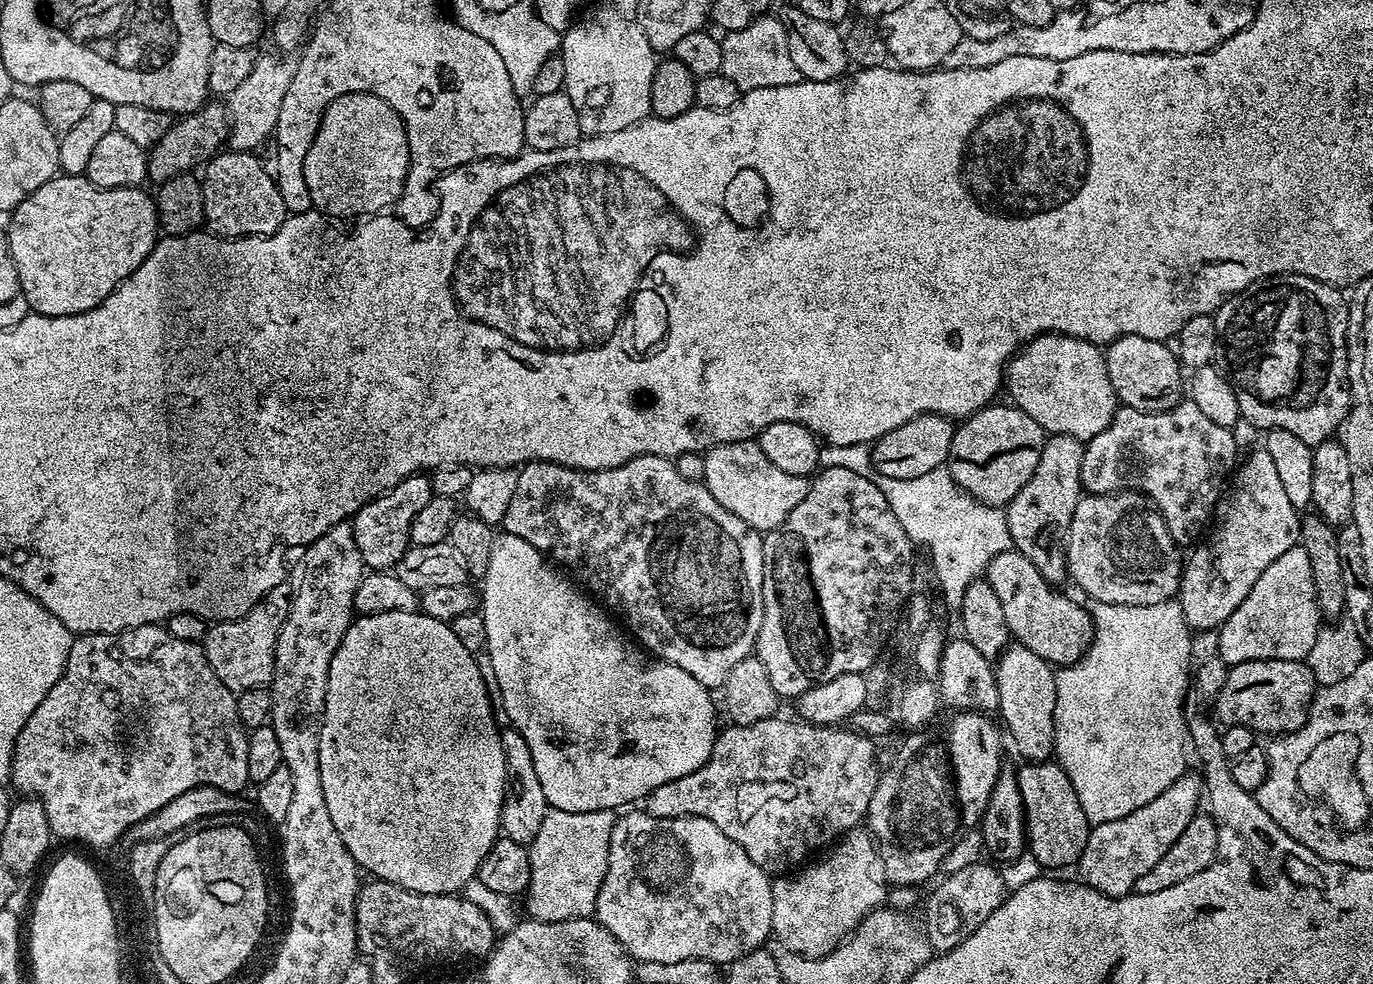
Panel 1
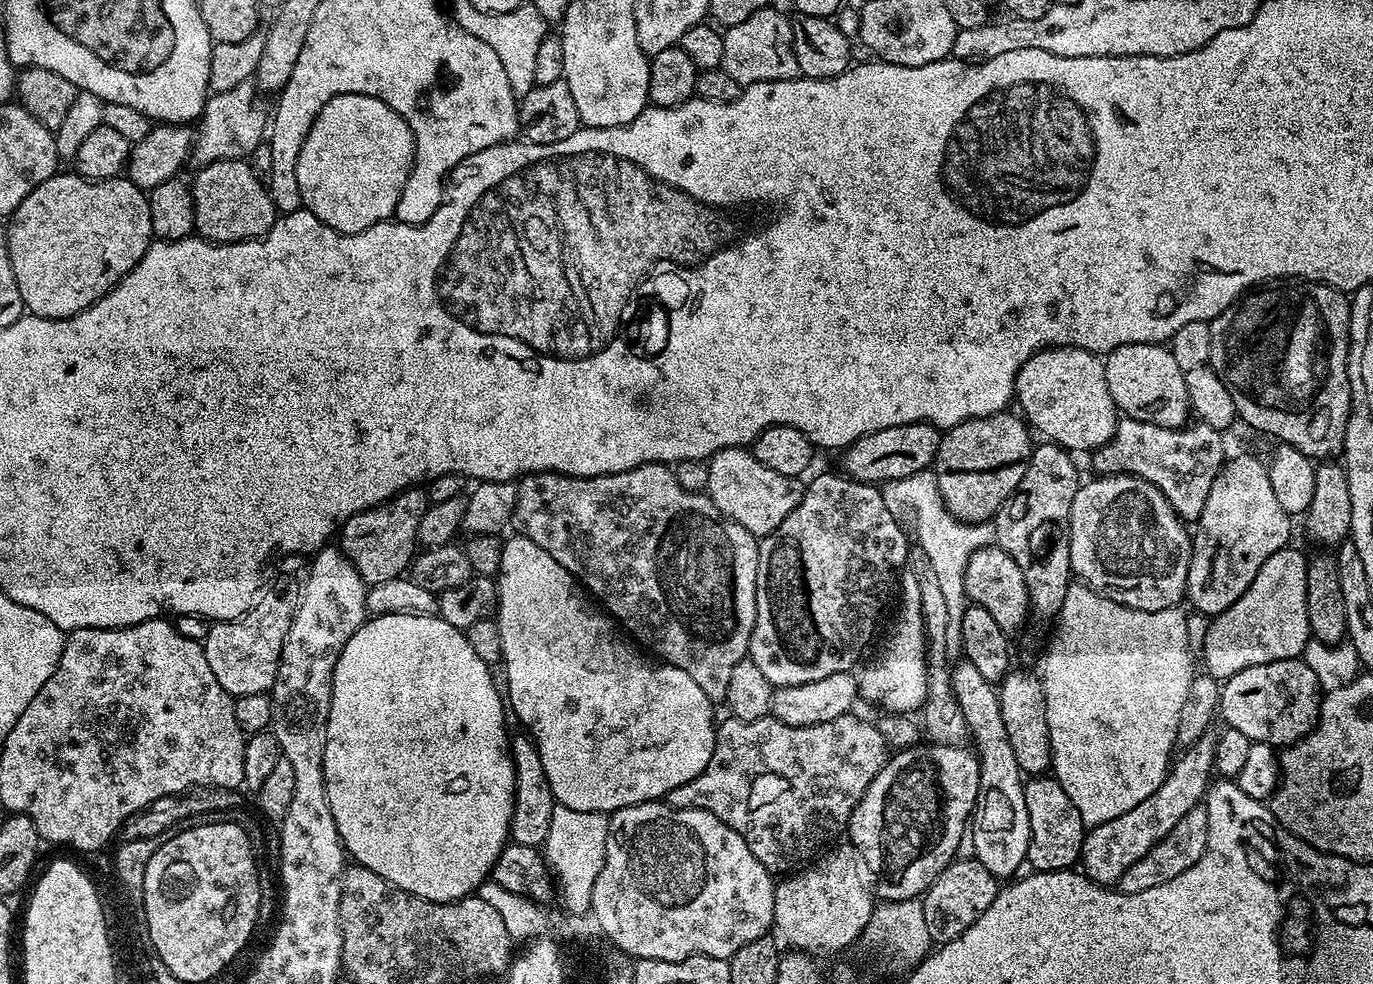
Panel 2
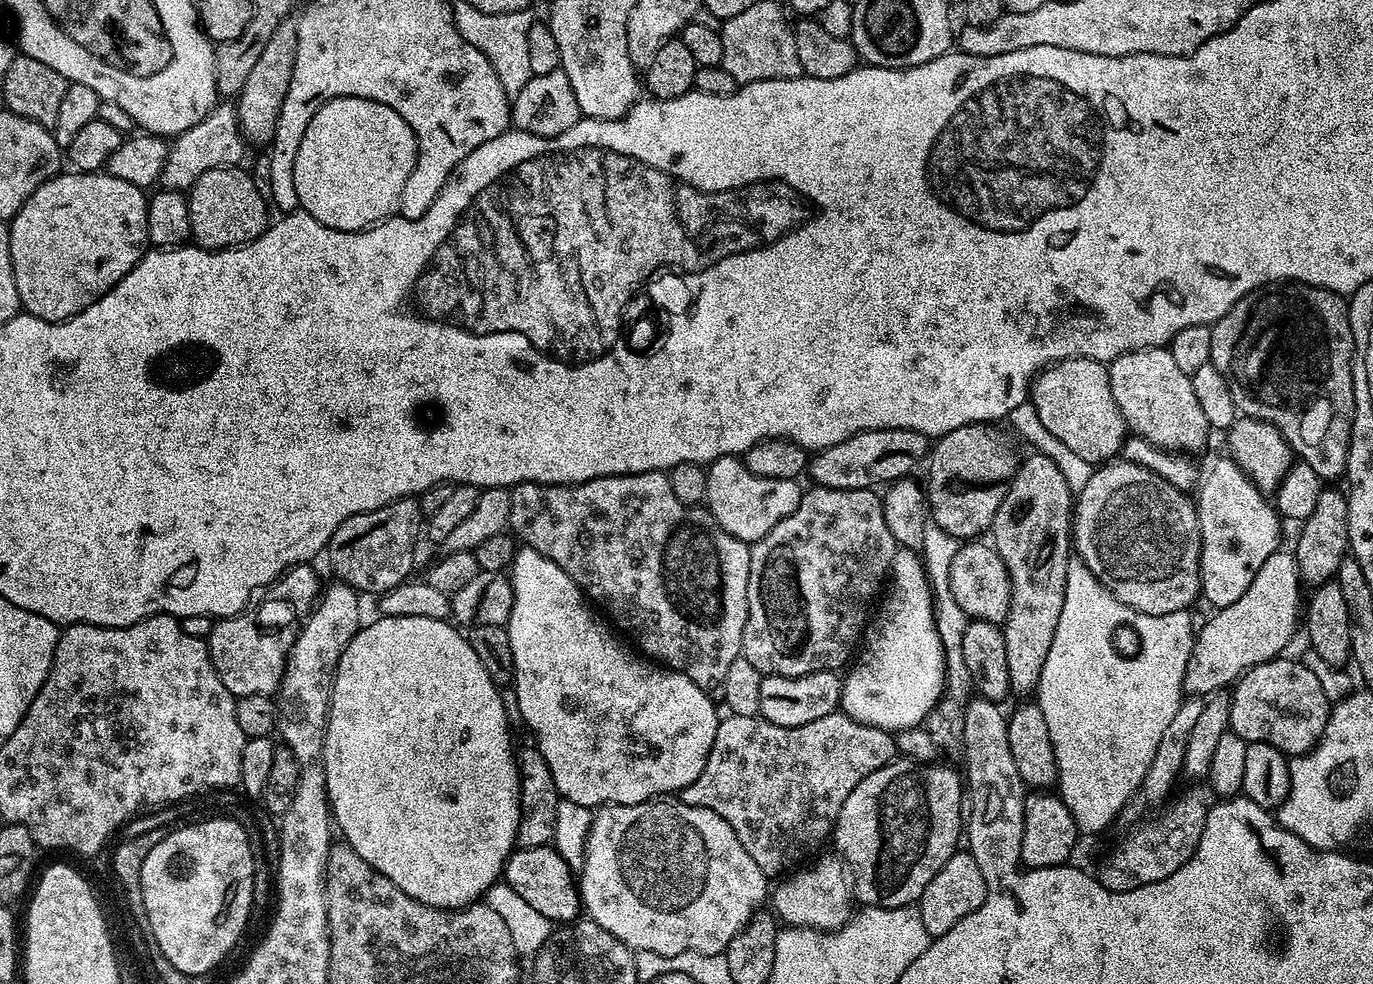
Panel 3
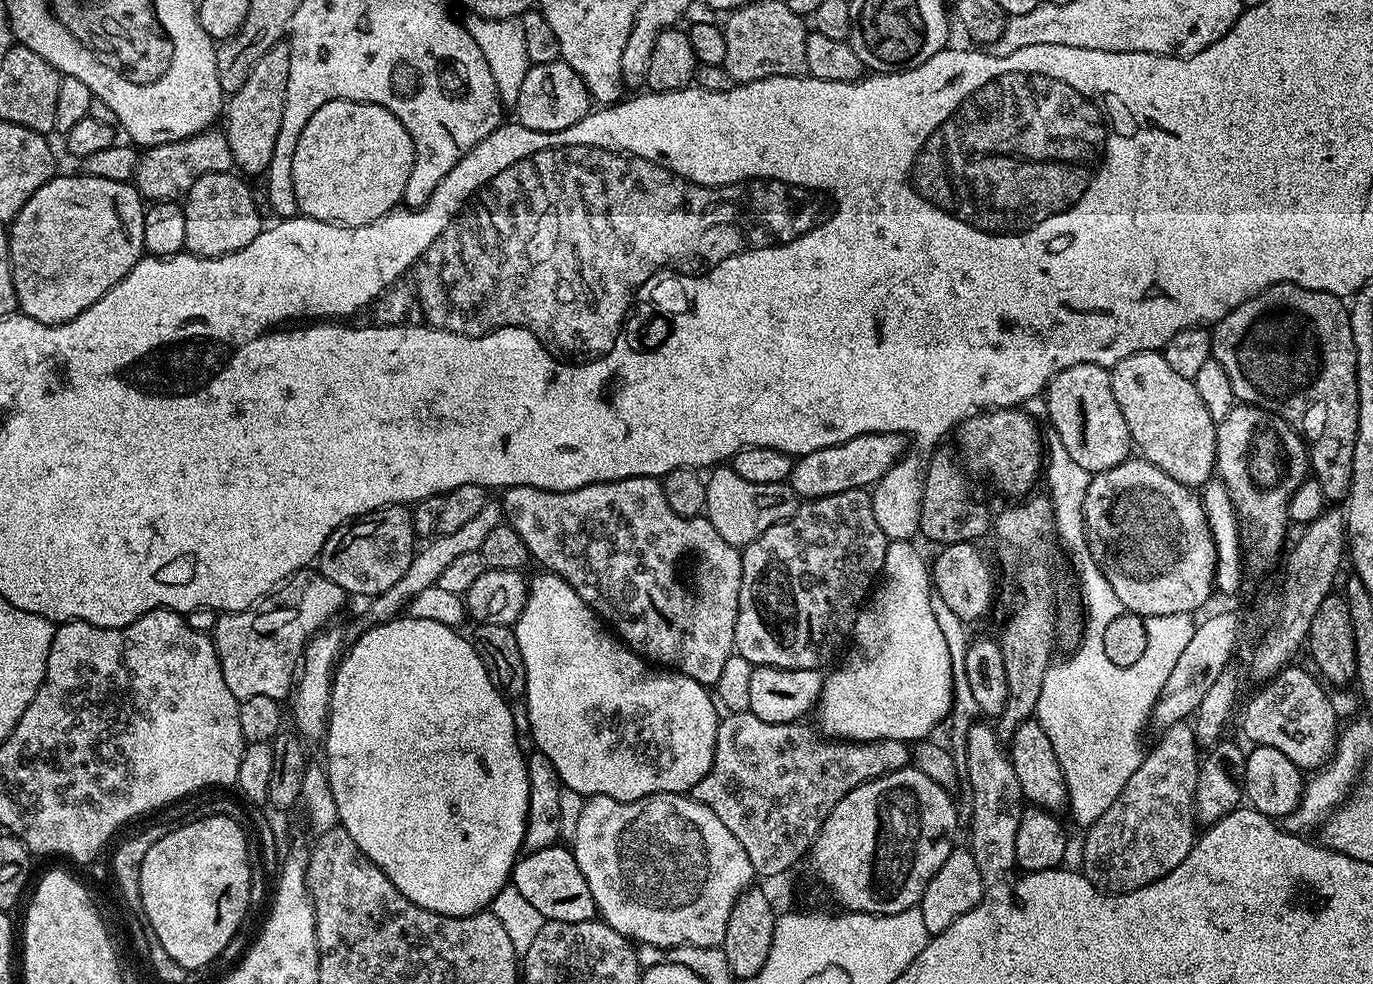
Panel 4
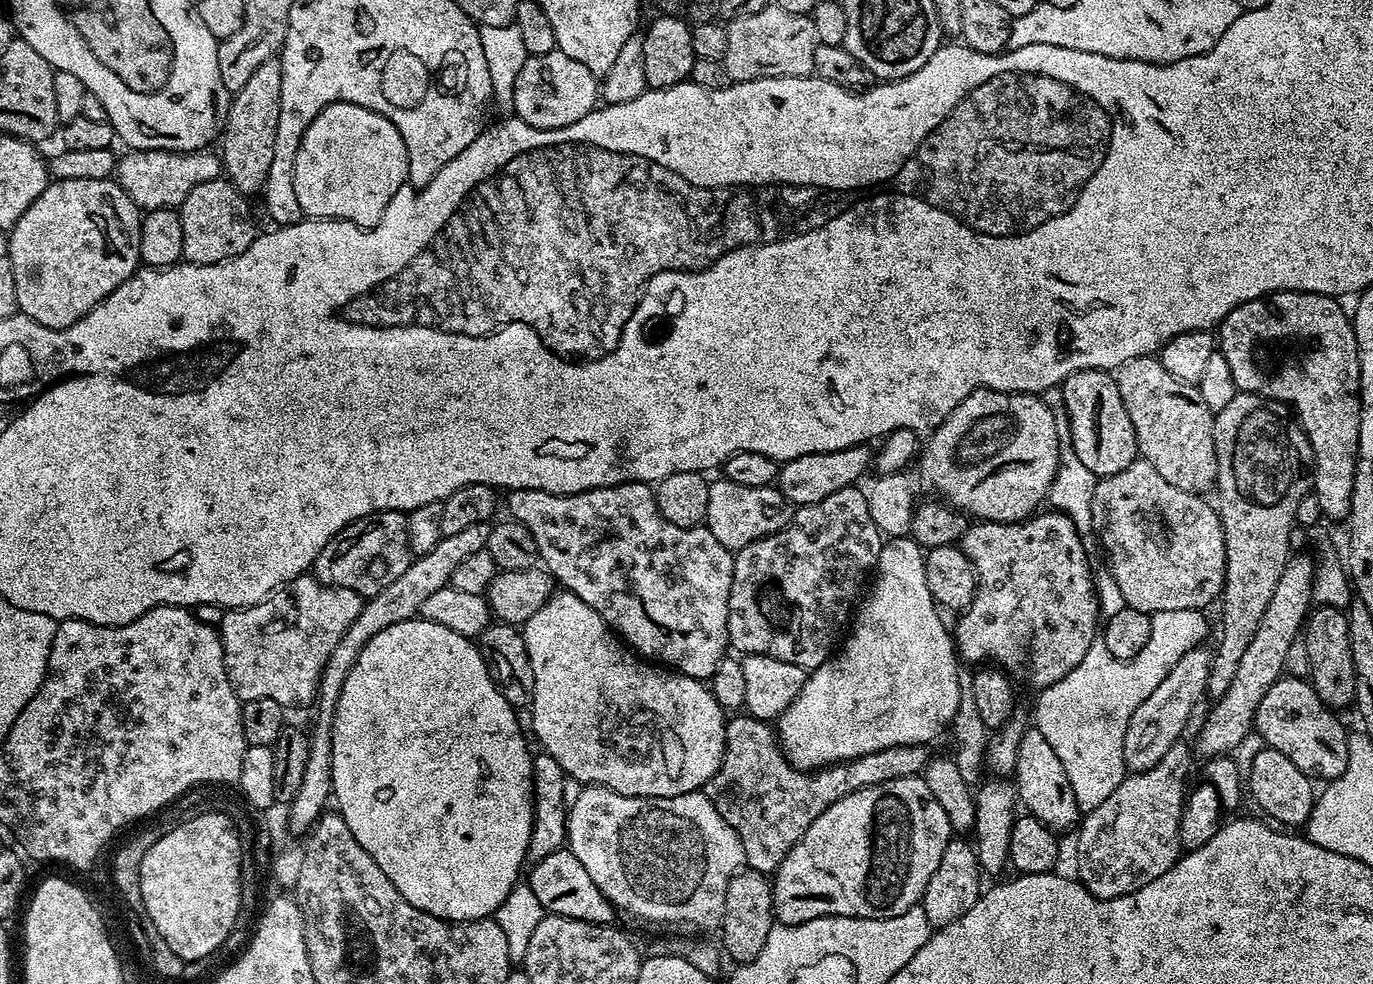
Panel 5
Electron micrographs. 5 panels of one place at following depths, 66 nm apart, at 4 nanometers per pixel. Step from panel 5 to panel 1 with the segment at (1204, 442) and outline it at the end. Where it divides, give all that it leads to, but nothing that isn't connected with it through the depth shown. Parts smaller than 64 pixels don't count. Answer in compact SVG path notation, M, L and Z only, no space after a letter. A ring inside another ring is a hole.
M1119 336L1107 345L1104 366L1110 386L1123 407L1143 412L1166 412L1182 400L1182 369L1171 347L1163 340Z

